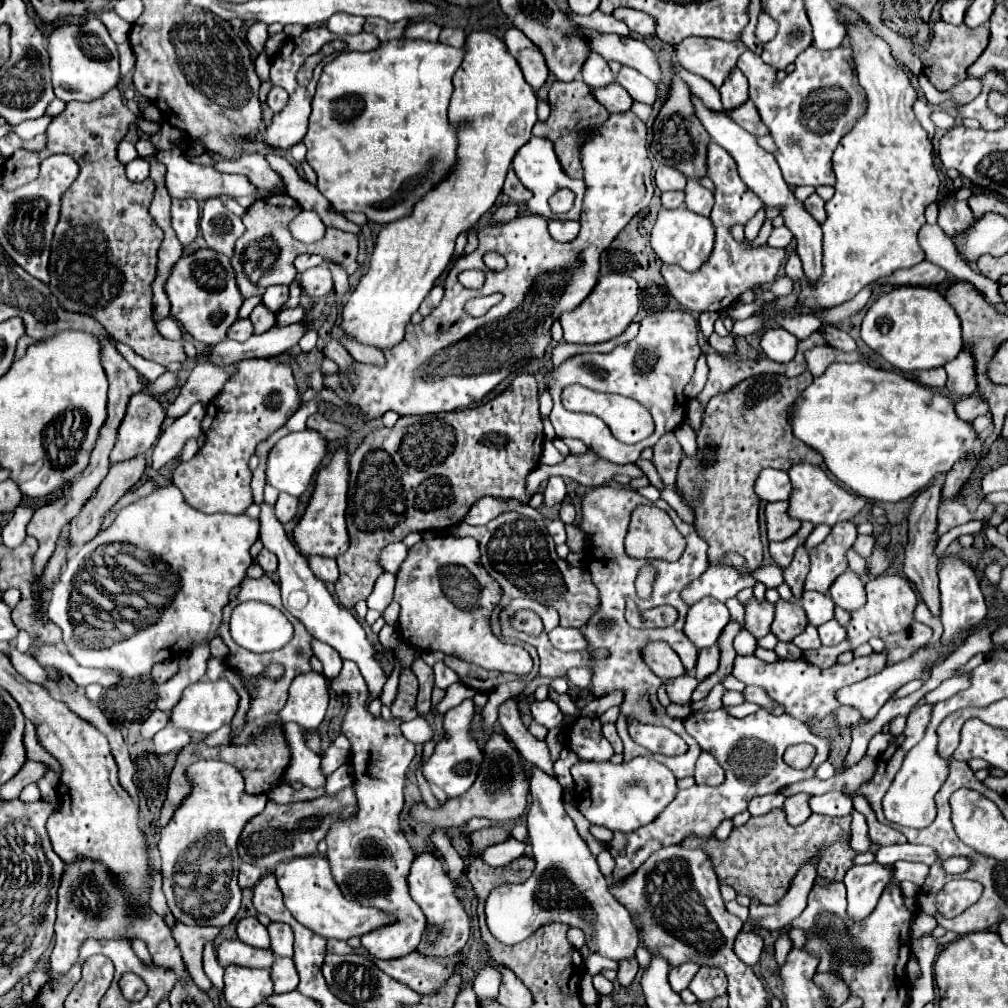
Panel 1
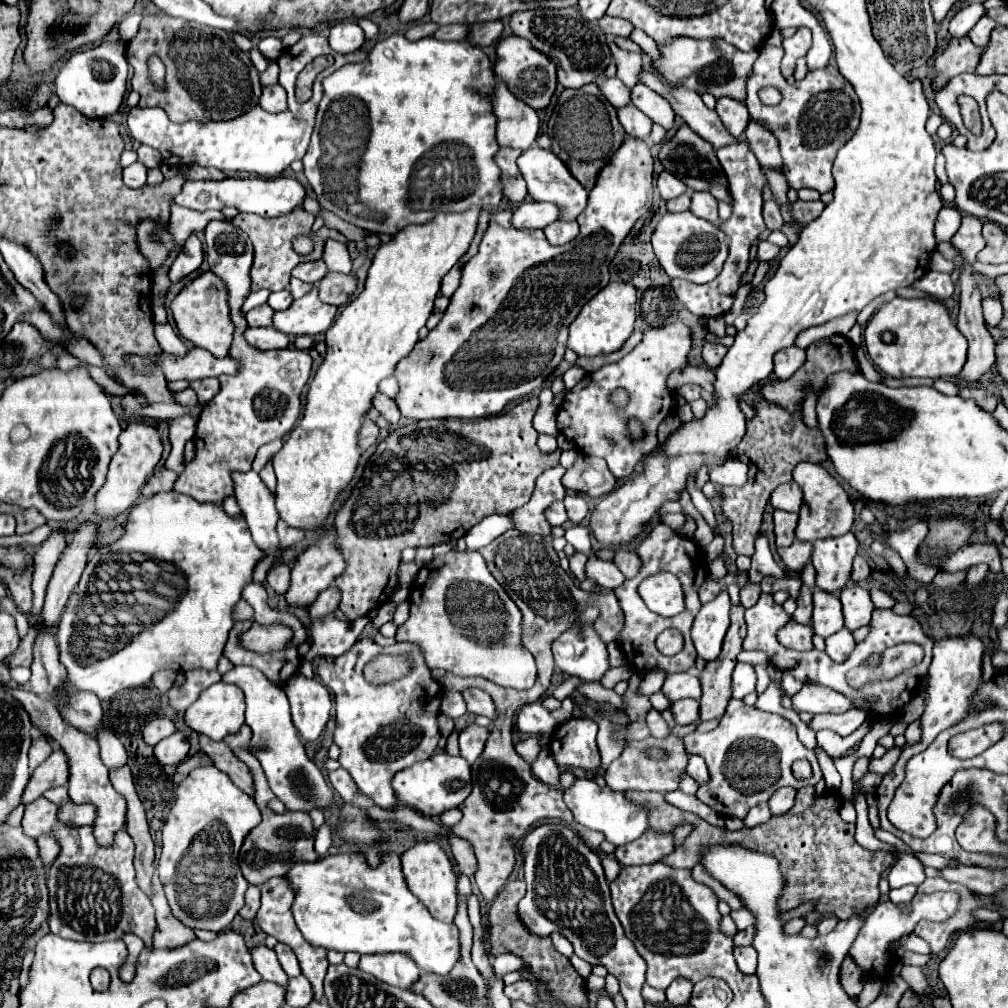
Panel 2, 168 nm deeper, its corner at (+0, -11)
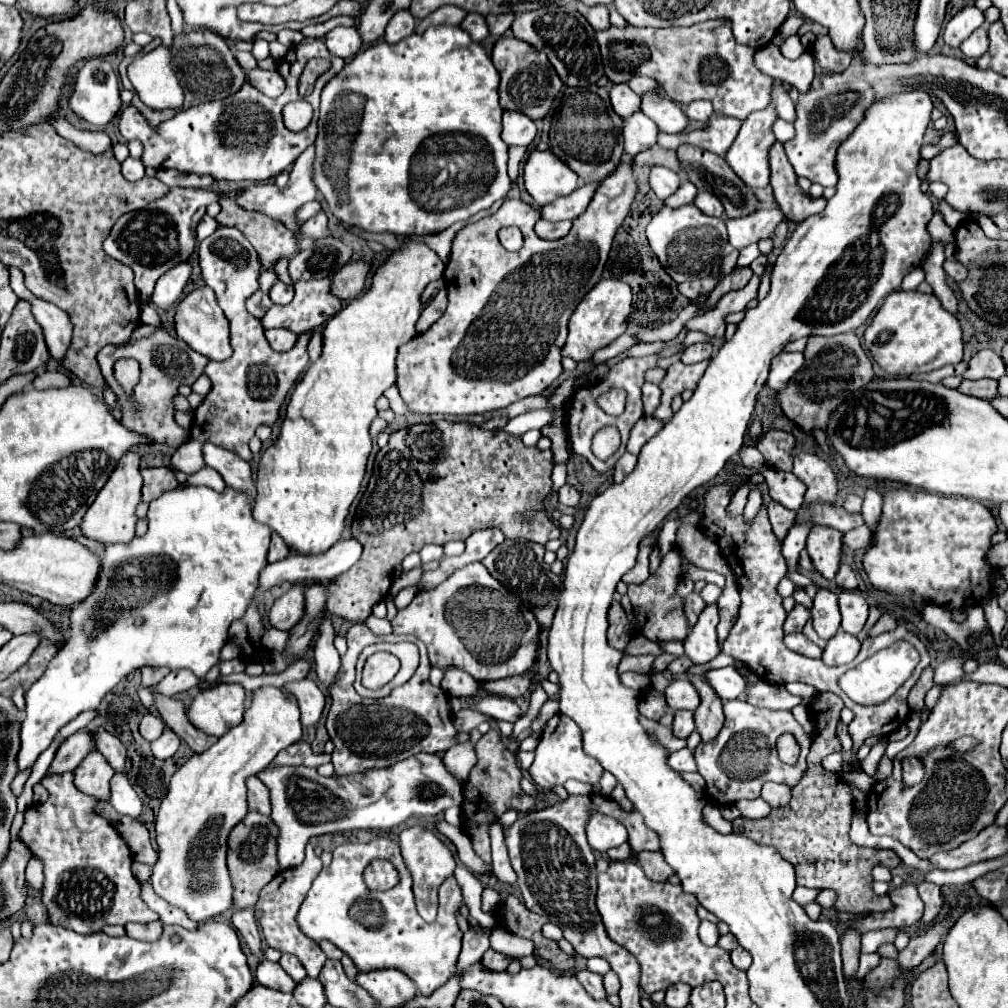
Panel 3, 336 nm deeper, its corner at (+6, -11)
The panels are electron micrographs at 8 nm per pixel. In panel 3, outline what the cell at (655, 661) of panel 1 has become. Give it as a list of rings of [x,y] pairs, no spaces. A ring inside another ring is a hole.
[[[676,679],[666,687],[666,703],[674,711],[694,711],[700,703],[696,687],[686,679]]]

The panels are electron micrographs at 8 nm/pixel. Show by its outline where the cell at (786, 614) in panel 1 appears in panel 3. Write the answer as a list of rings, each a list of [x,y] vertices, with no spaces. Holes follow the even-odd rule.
[[[792,633],[792,635],[786,635],[784,637],[784,643],[788,649],[796,651],[796,653],[802,653],[806,657],[822,657],[822,649],[818,645],[814,645],[810,639],[806,639],[802,633]]]

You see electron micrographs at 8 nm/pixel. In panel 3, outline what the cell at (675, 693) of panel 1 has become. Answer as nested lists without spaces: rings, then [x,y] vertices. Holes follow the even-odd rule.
[[[678,711],[674,715],[674,723],[672,723],[672,731],[676,737],[680,739],[688,739],[688,735],[694,731],[694,715],[690,711]]]

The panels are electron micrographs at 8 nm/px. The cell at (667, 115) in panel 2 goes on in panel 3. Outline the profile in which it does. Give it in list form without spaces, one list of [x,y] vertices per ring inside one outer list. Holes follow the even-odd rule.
[[[648,93],[642,97],[642,113],[648,115],[662,133],[682,133],[690,119],[684,109],[670,97],[658,93]]]

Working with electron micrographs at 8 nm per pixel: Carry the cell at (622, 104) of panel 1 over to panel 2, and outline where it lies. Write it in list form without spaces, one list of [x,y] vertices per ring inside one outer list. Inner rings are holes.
[[[634,105],[620,107],[618,119],[620,119],[620,125],[626,129],[626,133],[632,137],[646,137],[652,129],[652,121]]]

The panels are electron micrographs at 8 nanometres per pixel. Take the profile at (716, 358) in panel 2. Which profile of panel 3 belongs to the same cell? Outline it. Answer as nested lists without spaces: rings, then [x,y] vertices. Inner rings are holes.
[[[694,343],[682,351],[680,361],[682,363],[700,363],[704,359],[710,359],[714,347],[710,343]]]

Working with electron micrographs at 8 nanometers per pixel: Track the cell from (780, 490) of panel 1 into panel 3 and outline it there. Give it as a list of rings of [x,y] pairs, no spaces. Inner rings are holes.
[[[766,469],[764,477],[770,489],[770,497],[774,501],[778,501],[780,505],[792,511],[798,511],[802,507],[806,485],[798,477],[786,471],[778,471],[778,469]]]

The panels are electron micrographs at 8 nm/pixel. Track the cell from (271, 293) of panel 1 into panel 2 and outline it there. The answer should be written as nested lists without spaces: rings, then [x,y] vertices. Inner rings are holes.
[[[288,289],[278,291],[278,293],[270,293],[270,297],[268,297],[268,305],[274,311],[284,311],[284,309],[290,307],[290,303],[292,303],[292,295],[290,295]]]

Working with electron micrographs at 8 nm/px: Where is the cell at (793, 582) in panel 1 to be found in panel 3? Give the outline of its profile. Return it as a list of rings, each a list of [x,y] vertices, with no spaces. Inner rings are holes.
[[[796,605],[796,607],[788,613],[788,617],[786,617],[786,621],[784,621],[784,633],[786,633],[786,635],[788,635],[788,633],[800,633],[808,619],[810,619],[810,611],[808,611],[806,607],[802,607],[802,605]]]

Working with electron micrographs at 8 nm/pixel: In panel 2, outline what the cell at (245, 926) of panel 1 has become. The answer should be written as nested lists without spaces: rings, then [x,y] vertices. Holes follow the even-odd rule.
[[[258,945],[250,953],[252,953],[254,967],[262,975],[264,981],[272,981],[272,983],[278,983],[278,985],[286,985],[288,983],[288,975],[280,967],[274,949],[270,949],[266,945]]]

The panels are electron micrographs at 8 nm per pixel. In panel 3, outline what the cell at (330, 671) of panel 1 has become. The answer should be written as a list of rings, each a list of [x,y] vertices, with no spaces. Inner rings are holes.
[[[266,629],[262,638],[262,643],[270,652],[281,652],[288,641],[288,631],[280,631],[278,629]]]

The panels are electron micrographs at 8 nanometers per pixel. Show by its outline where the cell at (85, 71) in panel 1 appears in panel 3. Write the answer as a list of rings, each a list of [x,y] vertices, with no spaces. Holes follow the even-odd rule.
[[[90,59],[76,73],[70,107],[84,121],[104,127],[122,107],[118,77],[108,61]]]

